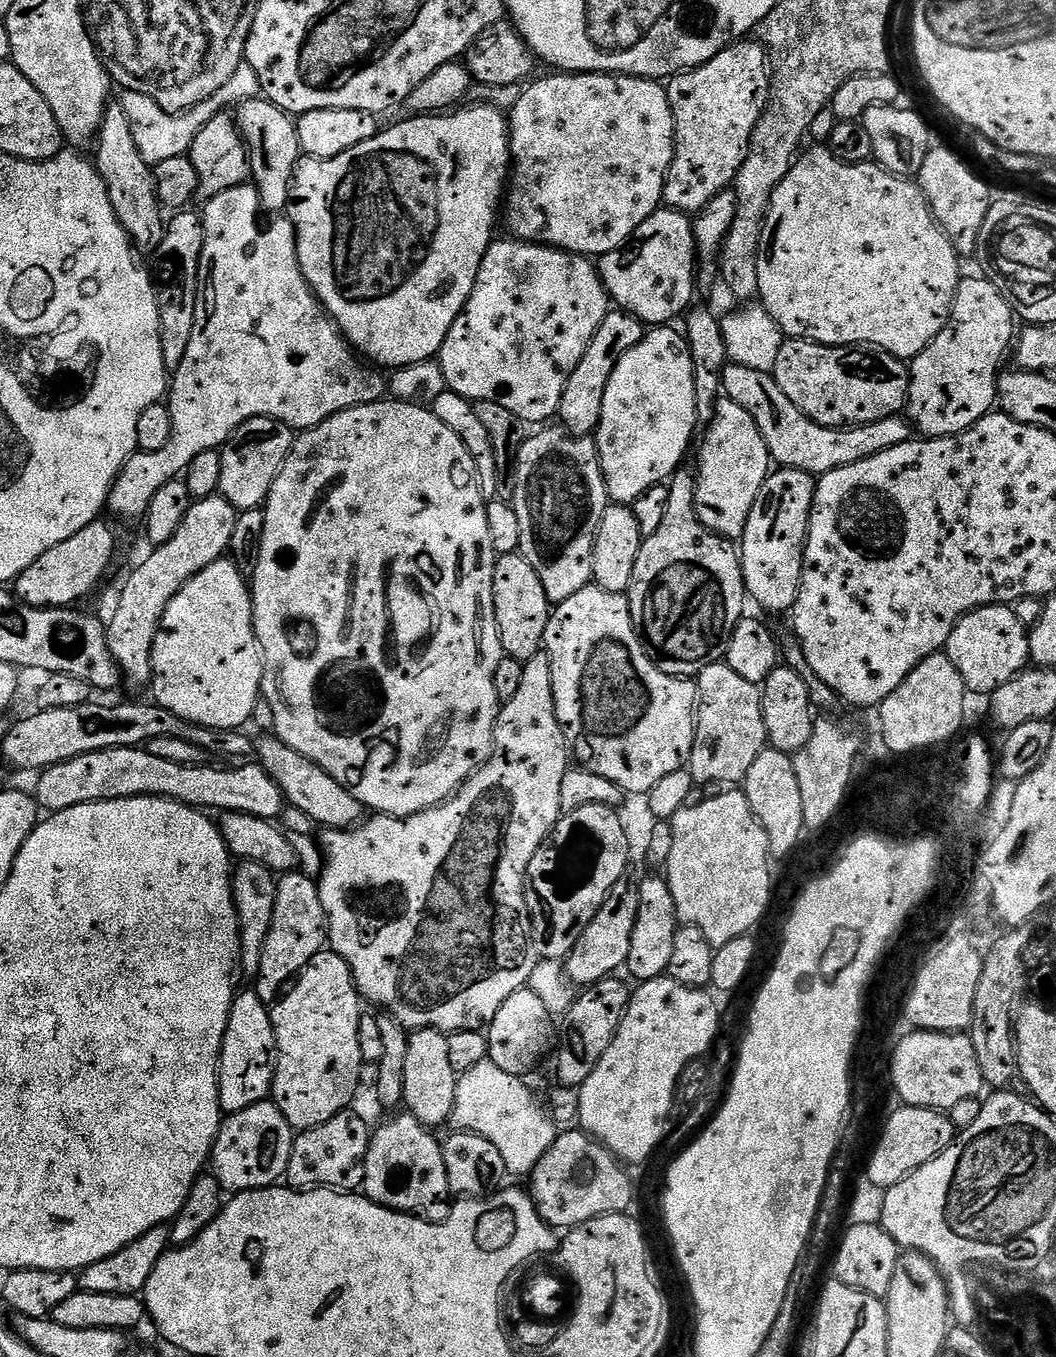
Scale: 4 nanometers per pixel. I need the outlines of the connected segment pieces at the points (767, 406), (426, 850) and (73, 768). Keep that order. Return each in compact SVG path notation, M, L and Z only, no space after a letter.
M731 362L725 364L720 386L727 399L738 402L738 406L742 406L742 410L754 418L768 447L769 457L779 467L809 472L814 478L842 466L854 466L854 462L874 458L874 454L882 454L882 450L905 444L914 436L911 423L903 415L882 418L869 424L854 424L850 428L823 428L802 414L798 406L794 406L794 402L782 394L771 372L750 370L750 366L738 366Z
M541 654L524 661L522 682L514 698L503 701L496 719L494 746L486 763L450 799L436 808L427 808L413 816L373 815L373 820L363 822L347 830L324 830L318 836L320 850L324 854L324 868L318 877L322 910L328 919L326 933L331 951L346 958L356 991L365 1001L377 1004L380 1010L392 1016L403 1028L419 1030L433 1028L442 1033L461 1032L462 1030L480 1030L489 1025L502 1008L502 1004L516 991L527 985L538 957L532 942L531 918L528 915L525 896L525 876L527 866L534 854L543 846L544 840L562 817L560 799L562 798L562 778L570 767L570 749L564 737L562 726L556 717L552 675L547 655Z
M144 746L98 750L94 754L82 754L78 758L70 758L66 762L43 769L35 777L34 799L48 814L70 810L74 806L90 802L135 796L161 796L167 800L182 802L187 808L211 810L216 814L241 812L270 821L275 821L276 815L286 808L282 790L278 790L278 786L259 763L244 762L239 766L228 766L232 768L215 768L211 763L166 762L150 754Z

